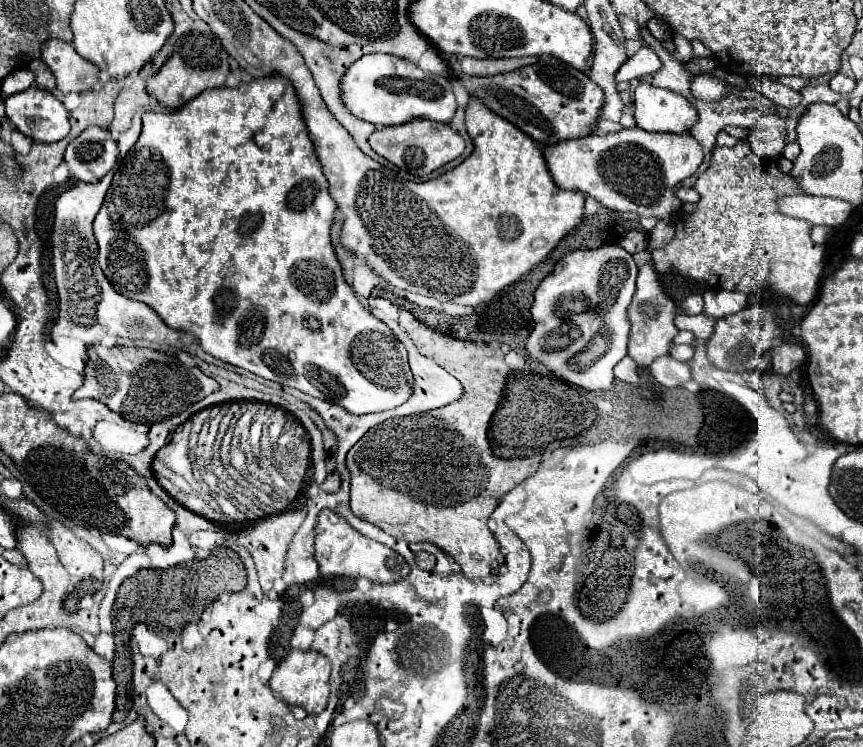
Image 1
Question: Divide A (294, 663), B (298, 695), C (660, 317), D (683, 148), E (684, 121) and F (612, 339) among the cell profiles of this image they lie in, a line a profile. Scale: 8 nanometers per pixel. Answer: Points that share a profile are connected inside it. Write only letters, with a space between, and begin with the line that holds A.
A B
C
D
E
F

